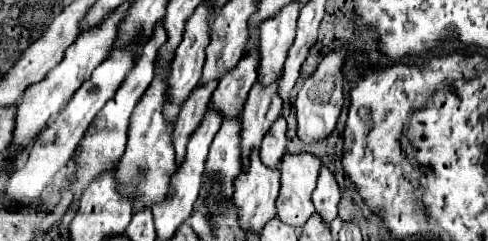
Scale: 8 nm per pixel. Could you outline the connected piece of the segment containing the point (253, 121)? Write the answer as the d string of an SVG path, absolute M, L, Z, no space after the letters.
M277 82L263 88L255 84L241 114L241 166L247 166L251 150L259 150L263 136L271 124L281 116L281 100L277 96Z

